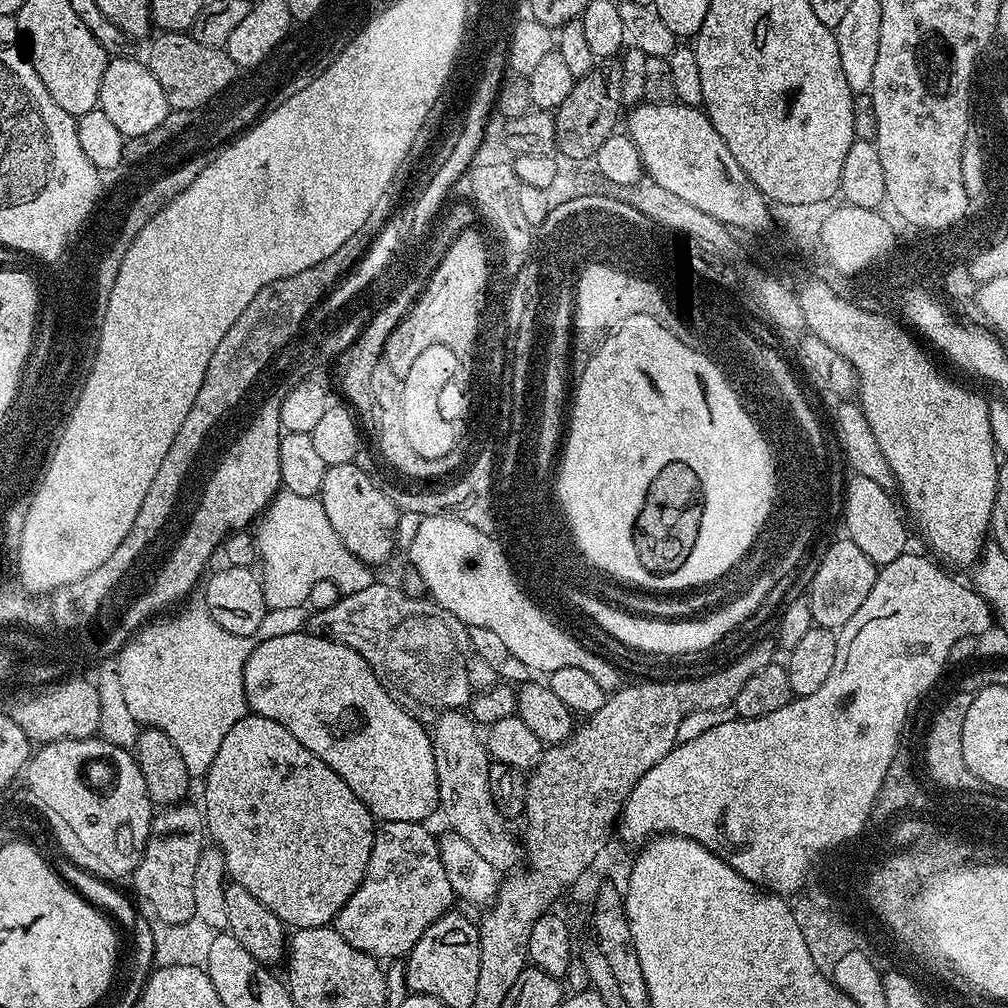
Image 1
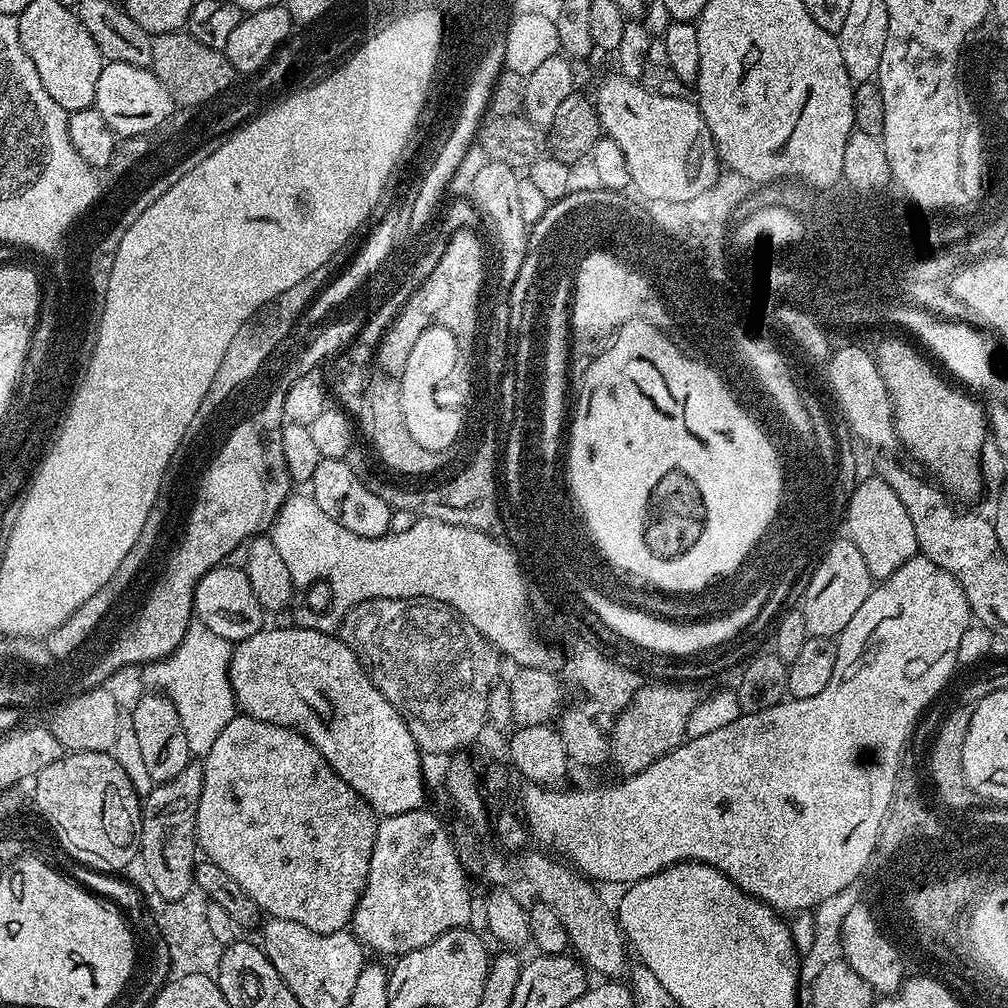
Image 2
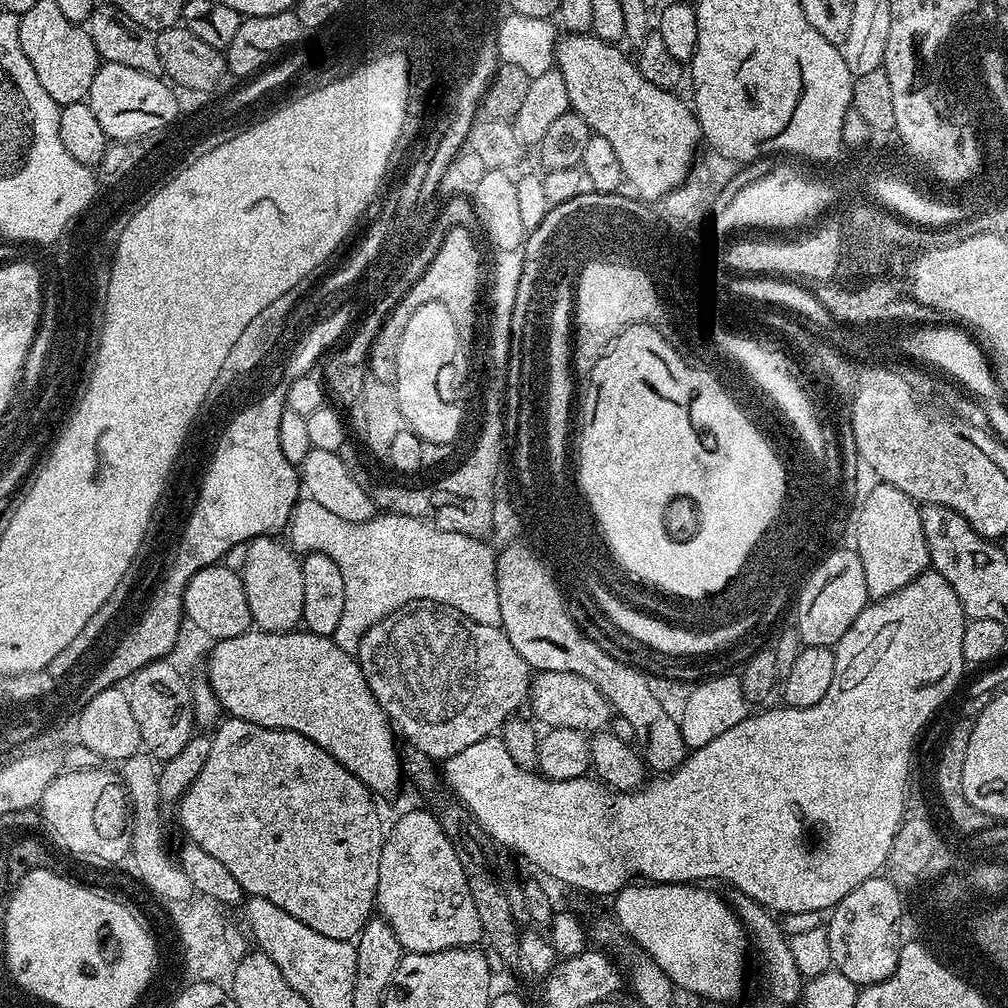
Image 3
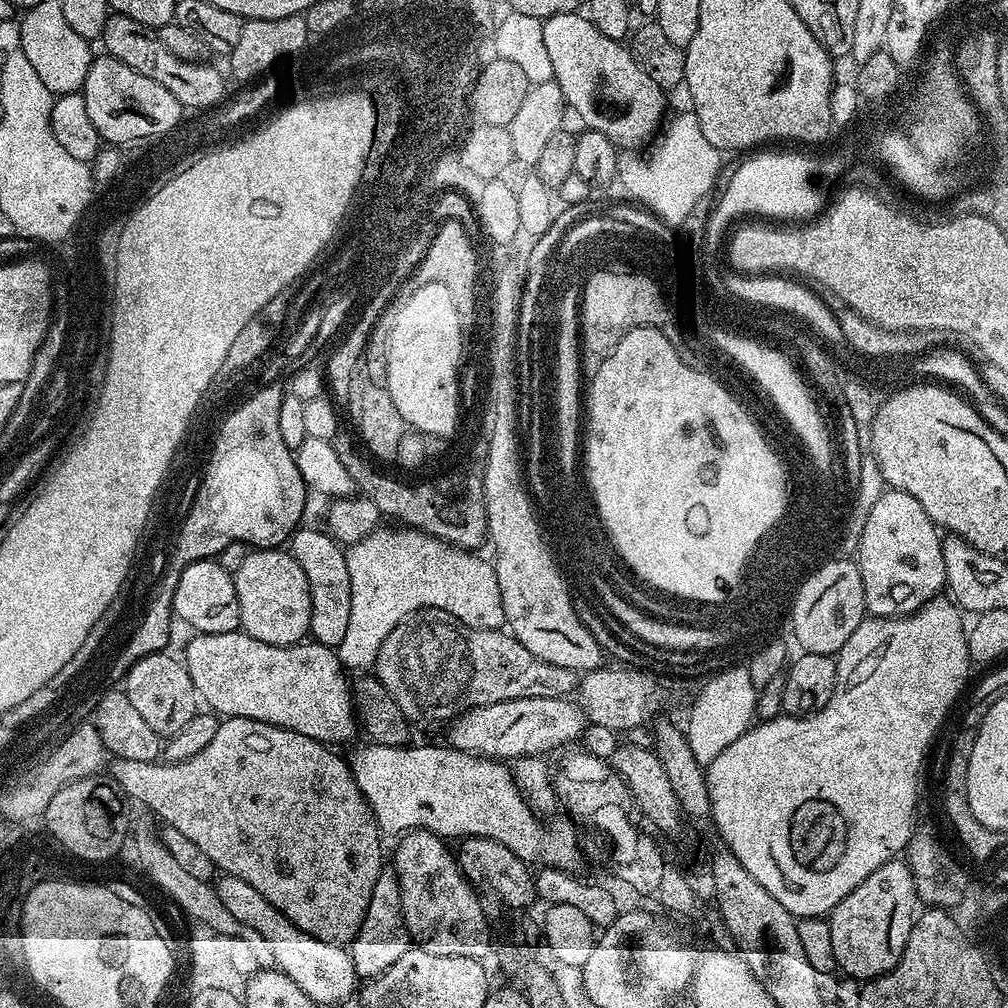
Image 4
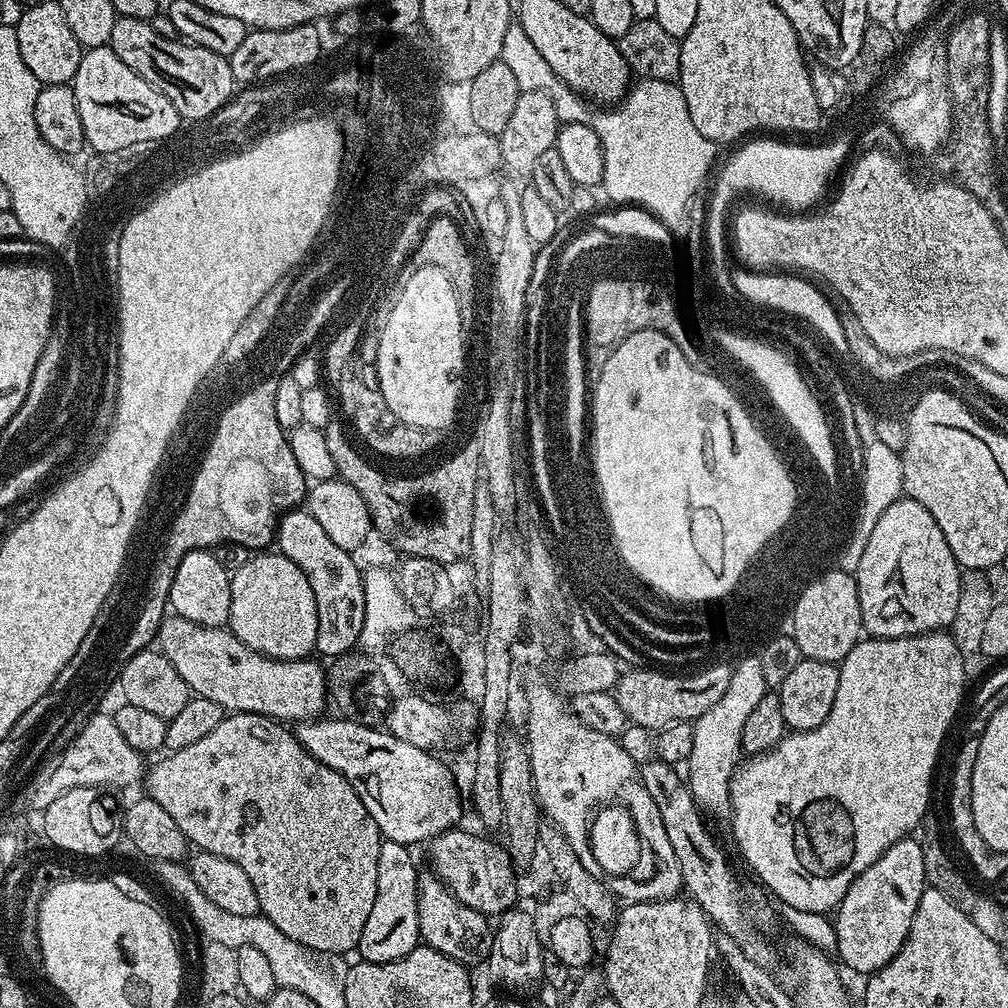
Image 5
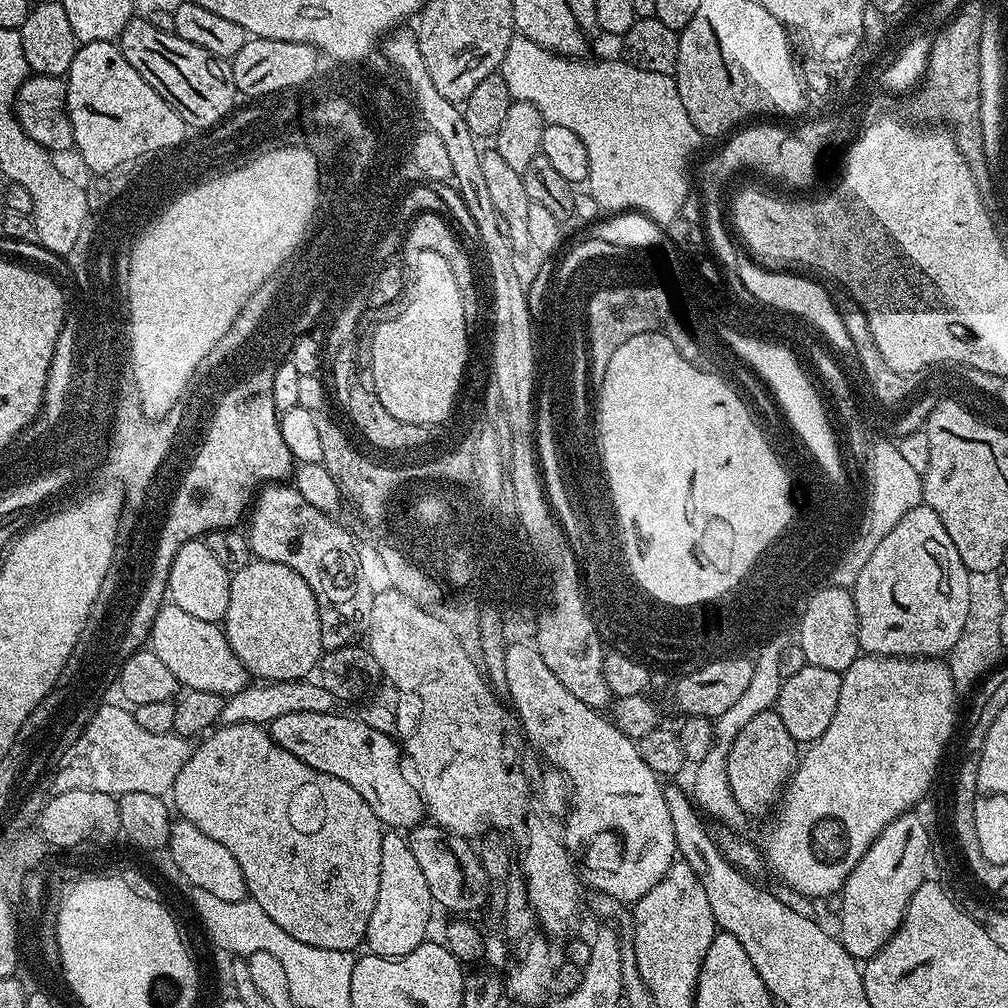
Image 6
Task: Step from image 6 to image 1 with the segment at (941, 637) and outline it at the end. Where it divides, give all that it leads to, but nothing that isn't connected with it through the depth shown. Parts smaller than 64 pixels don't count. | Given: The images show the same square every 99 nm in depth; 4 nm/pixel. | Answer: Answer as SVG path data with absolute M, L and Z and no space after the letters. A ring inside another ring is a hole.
M853 475L851 479L843 485L842 520L844 518L844 528L848 531L845 532L847 539L852 540L854 546L858 546L858 550L862 550L862 554L866 554L866 558L873 560L877 566L894 562L894 558L898 558L909 547L909 525L893 493L882 490L878 482L870 482L870 478L865 476Z

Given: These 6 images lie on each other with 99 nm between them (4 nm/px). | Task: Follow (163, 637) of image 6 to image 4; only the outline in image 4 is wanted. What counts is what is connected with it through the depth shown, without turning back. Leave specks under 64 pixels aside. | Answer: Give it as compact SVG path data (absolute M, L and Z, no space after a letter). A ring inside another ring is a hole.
M242 630L234 632L227 632L226 634L196 634L191 637L193 640L189 642L188 649L182 655L182 663L188 668L190 678L196 687L197 697L201 701L204 700L211 711L219 714L221 717L227 718L229 716L241 716L242 718L250 718L258 722L266 722L273 724L279 728L285 728L291 732L298 734L306 734L306 738L314 738L320 744L327 744L329 746L340 746L336 744L344 744L347 740L352 740L358 735L358 721L354 715L353 694L350 687L350 680L346 675L346 669L337 653L331 648L322 646L315 642L301 642L298 644L288 644L286 646L278 646L270 642L258 642L258 638L254 638L250 634L246 634Z

